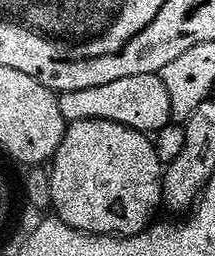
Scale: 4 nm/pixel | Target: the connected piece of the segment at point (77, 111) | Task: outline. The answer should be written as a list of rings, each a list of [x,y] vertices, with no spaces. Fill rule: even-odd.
[[[133,74],[105,85],[57,94],[57,107],[68,123],[104,120],[127,127],[137,133],[156,133],[171,122],[170,102],[159,74]]]

